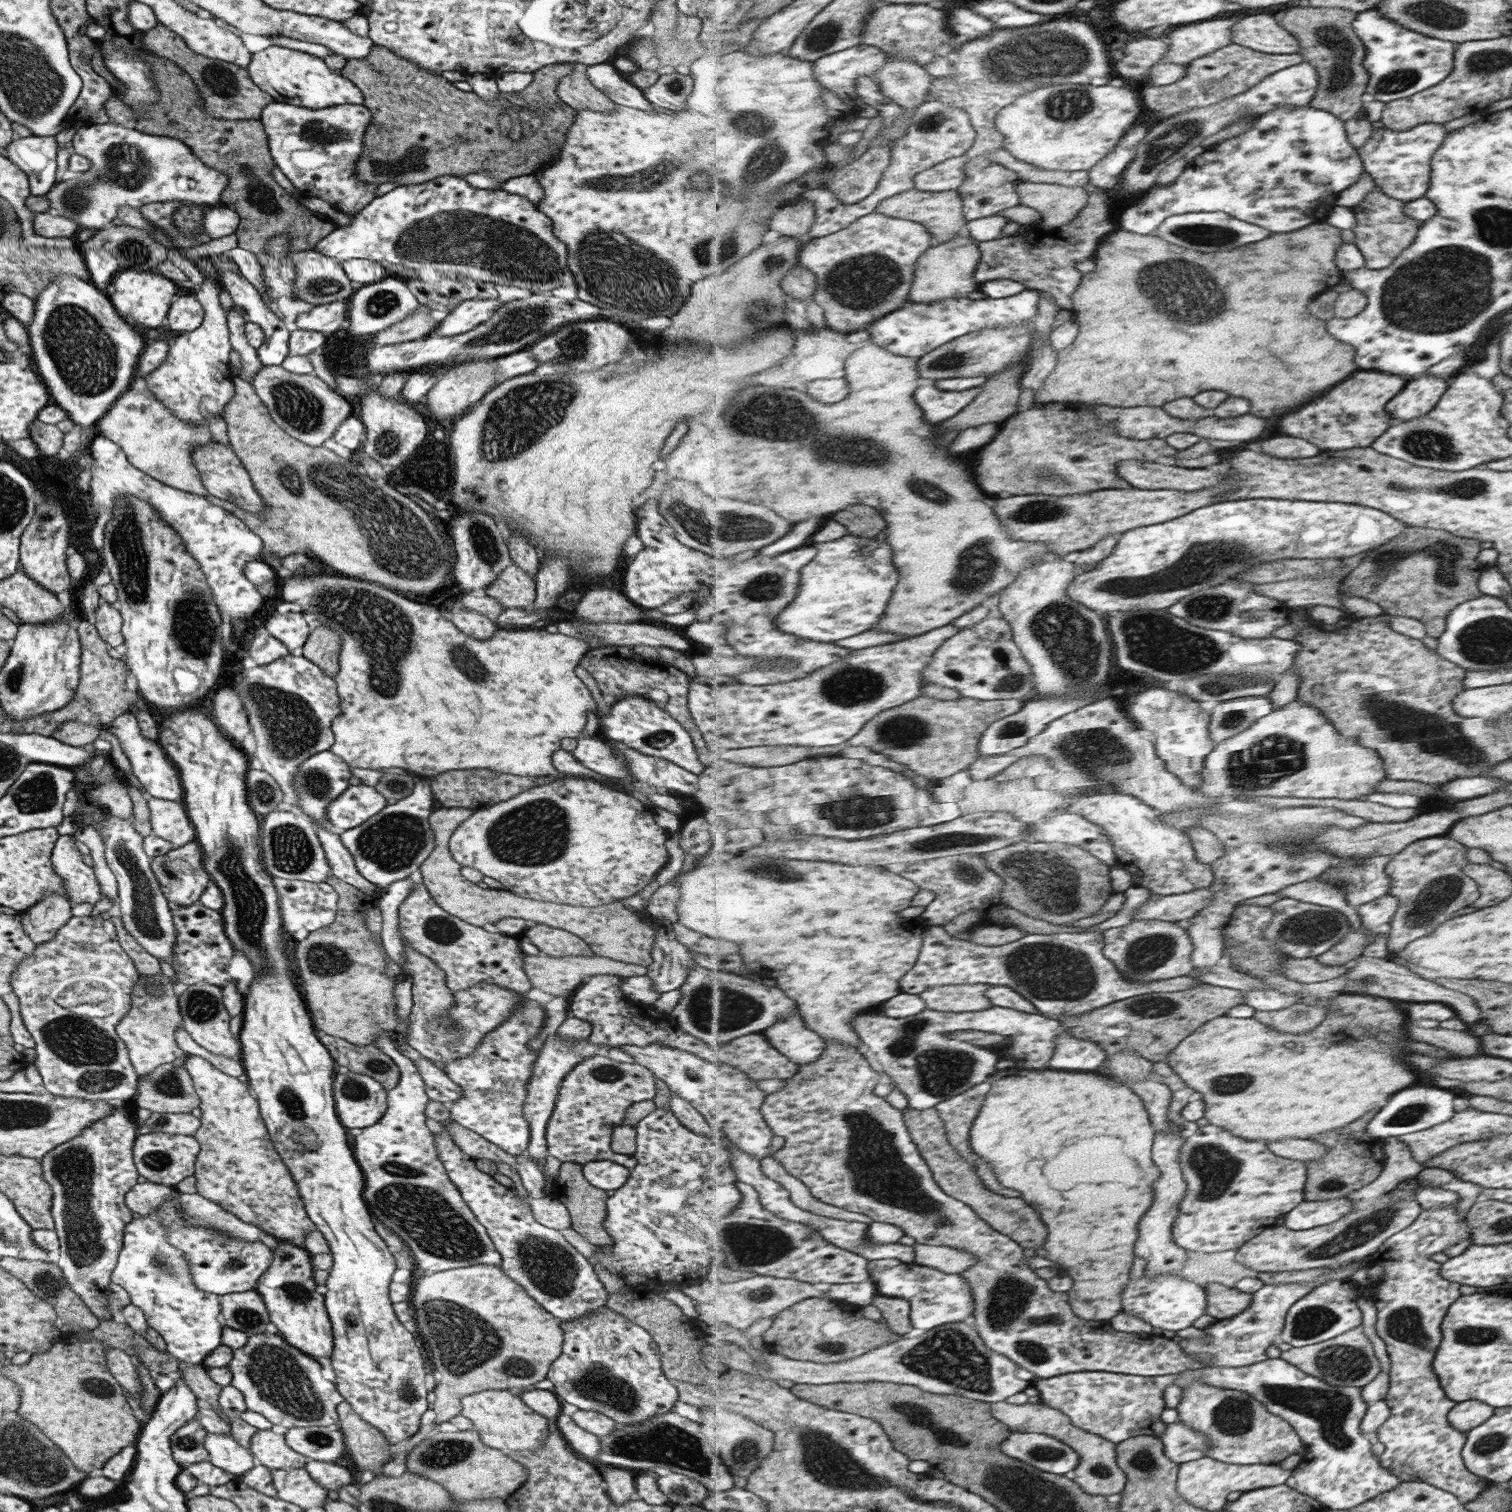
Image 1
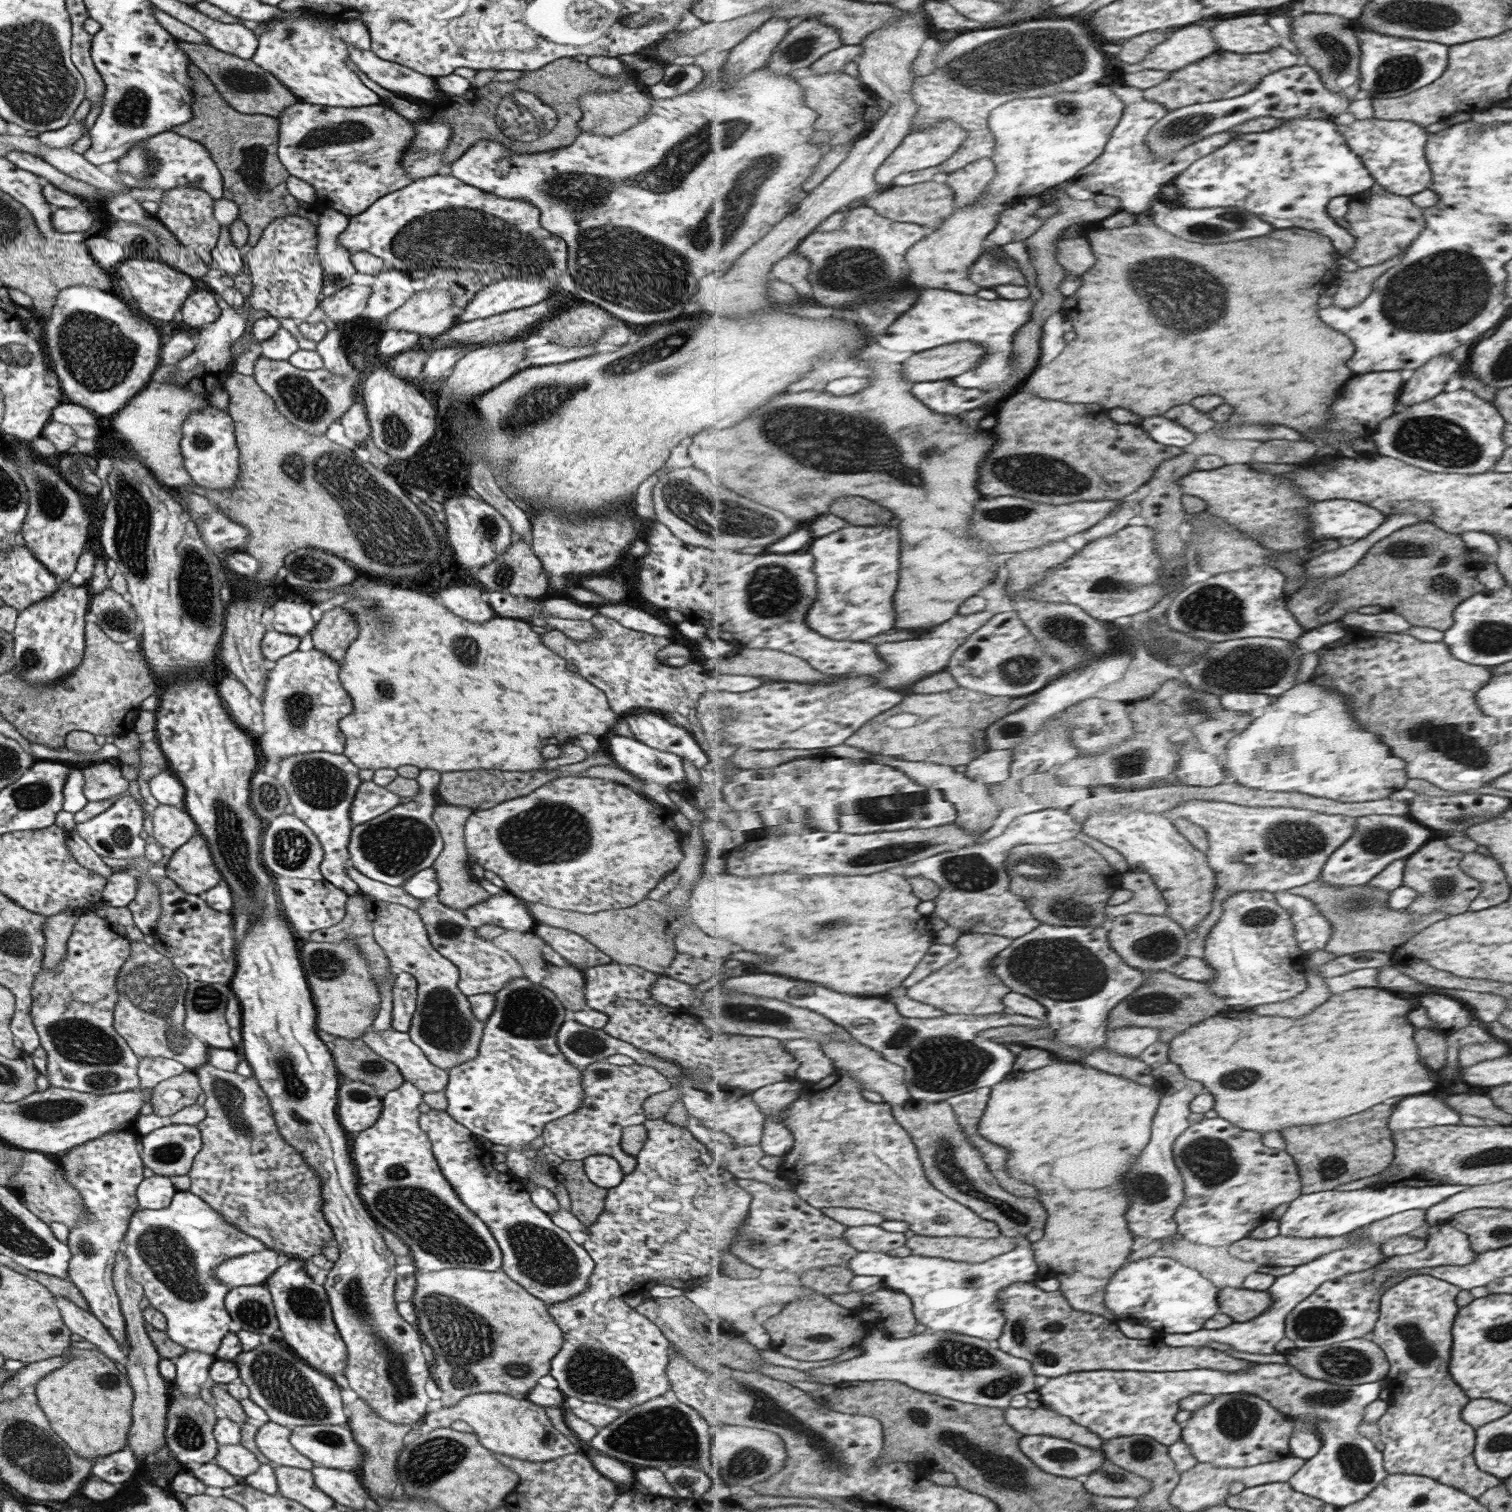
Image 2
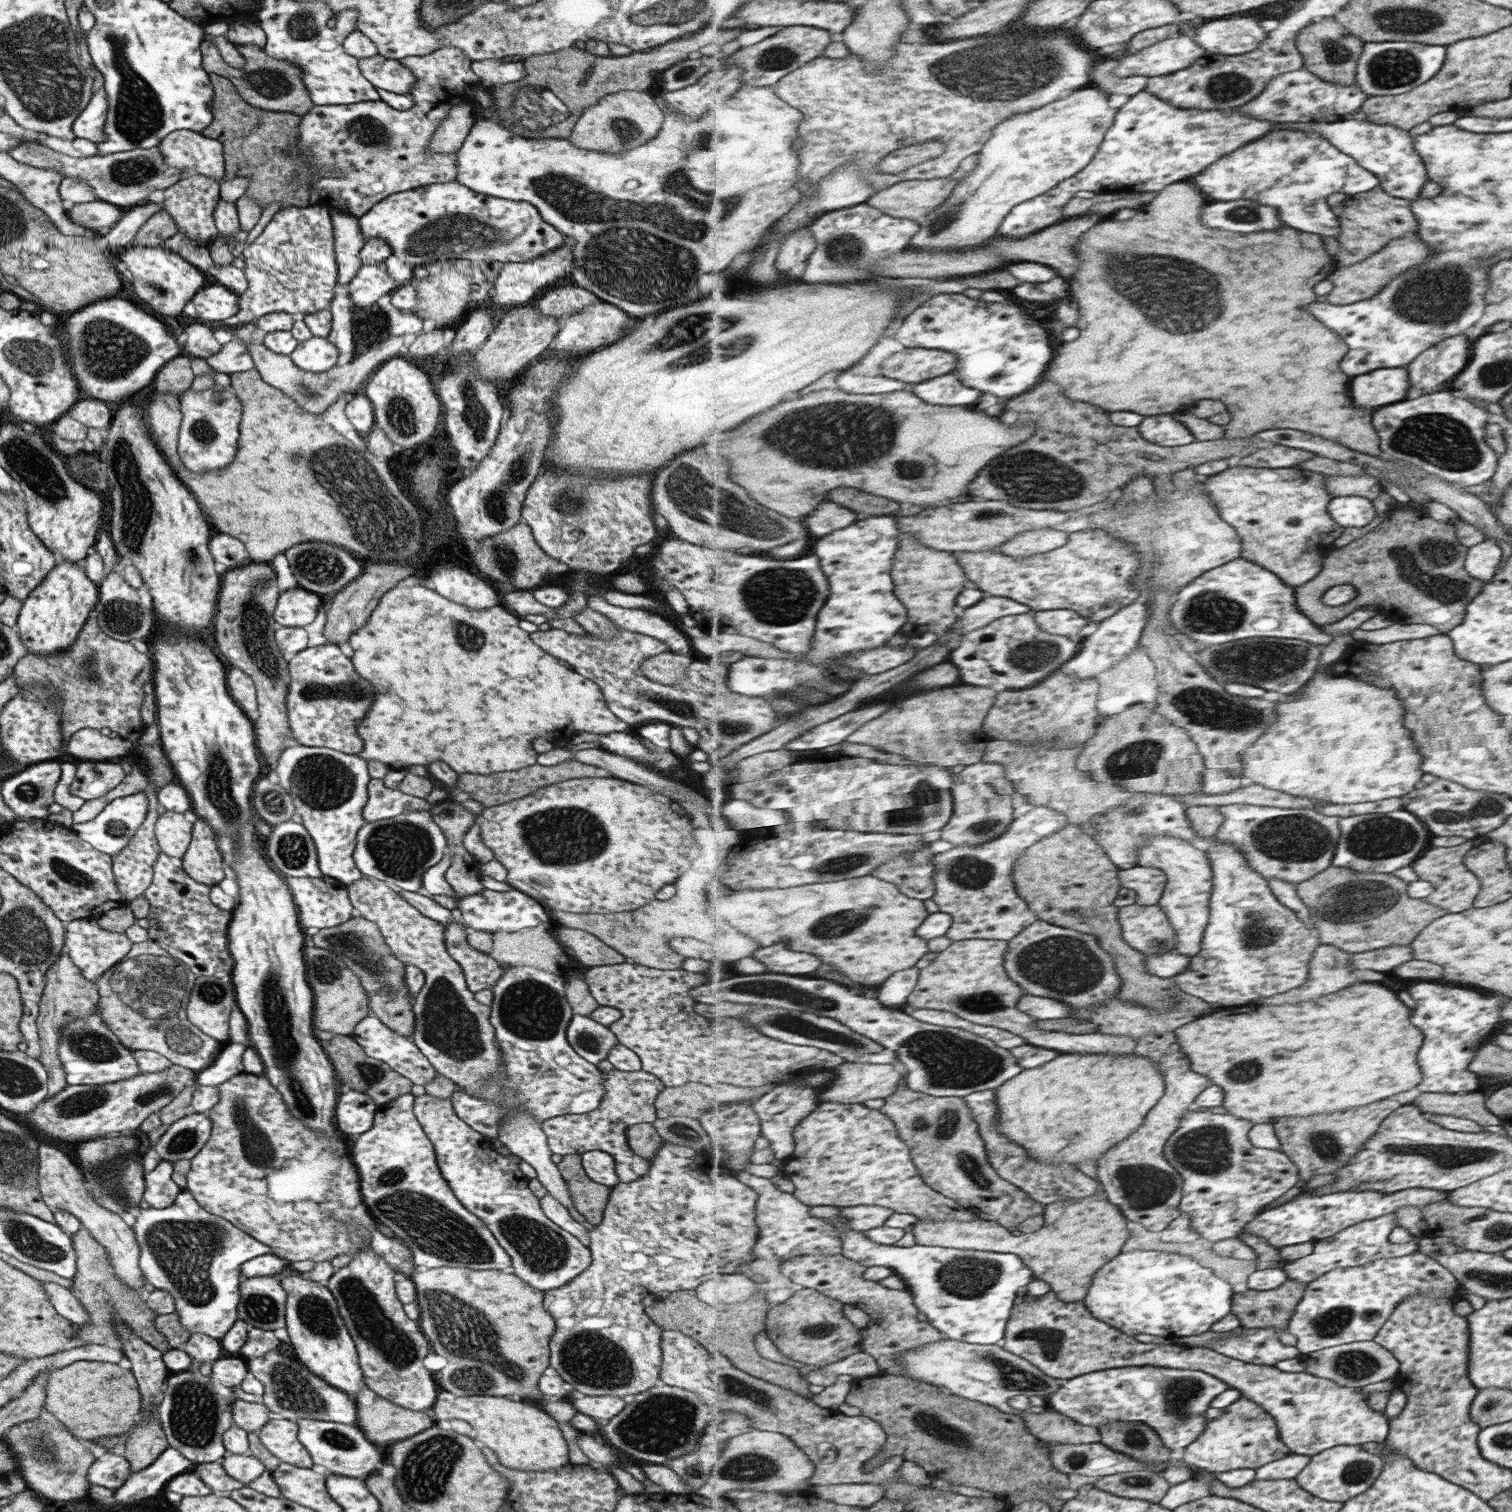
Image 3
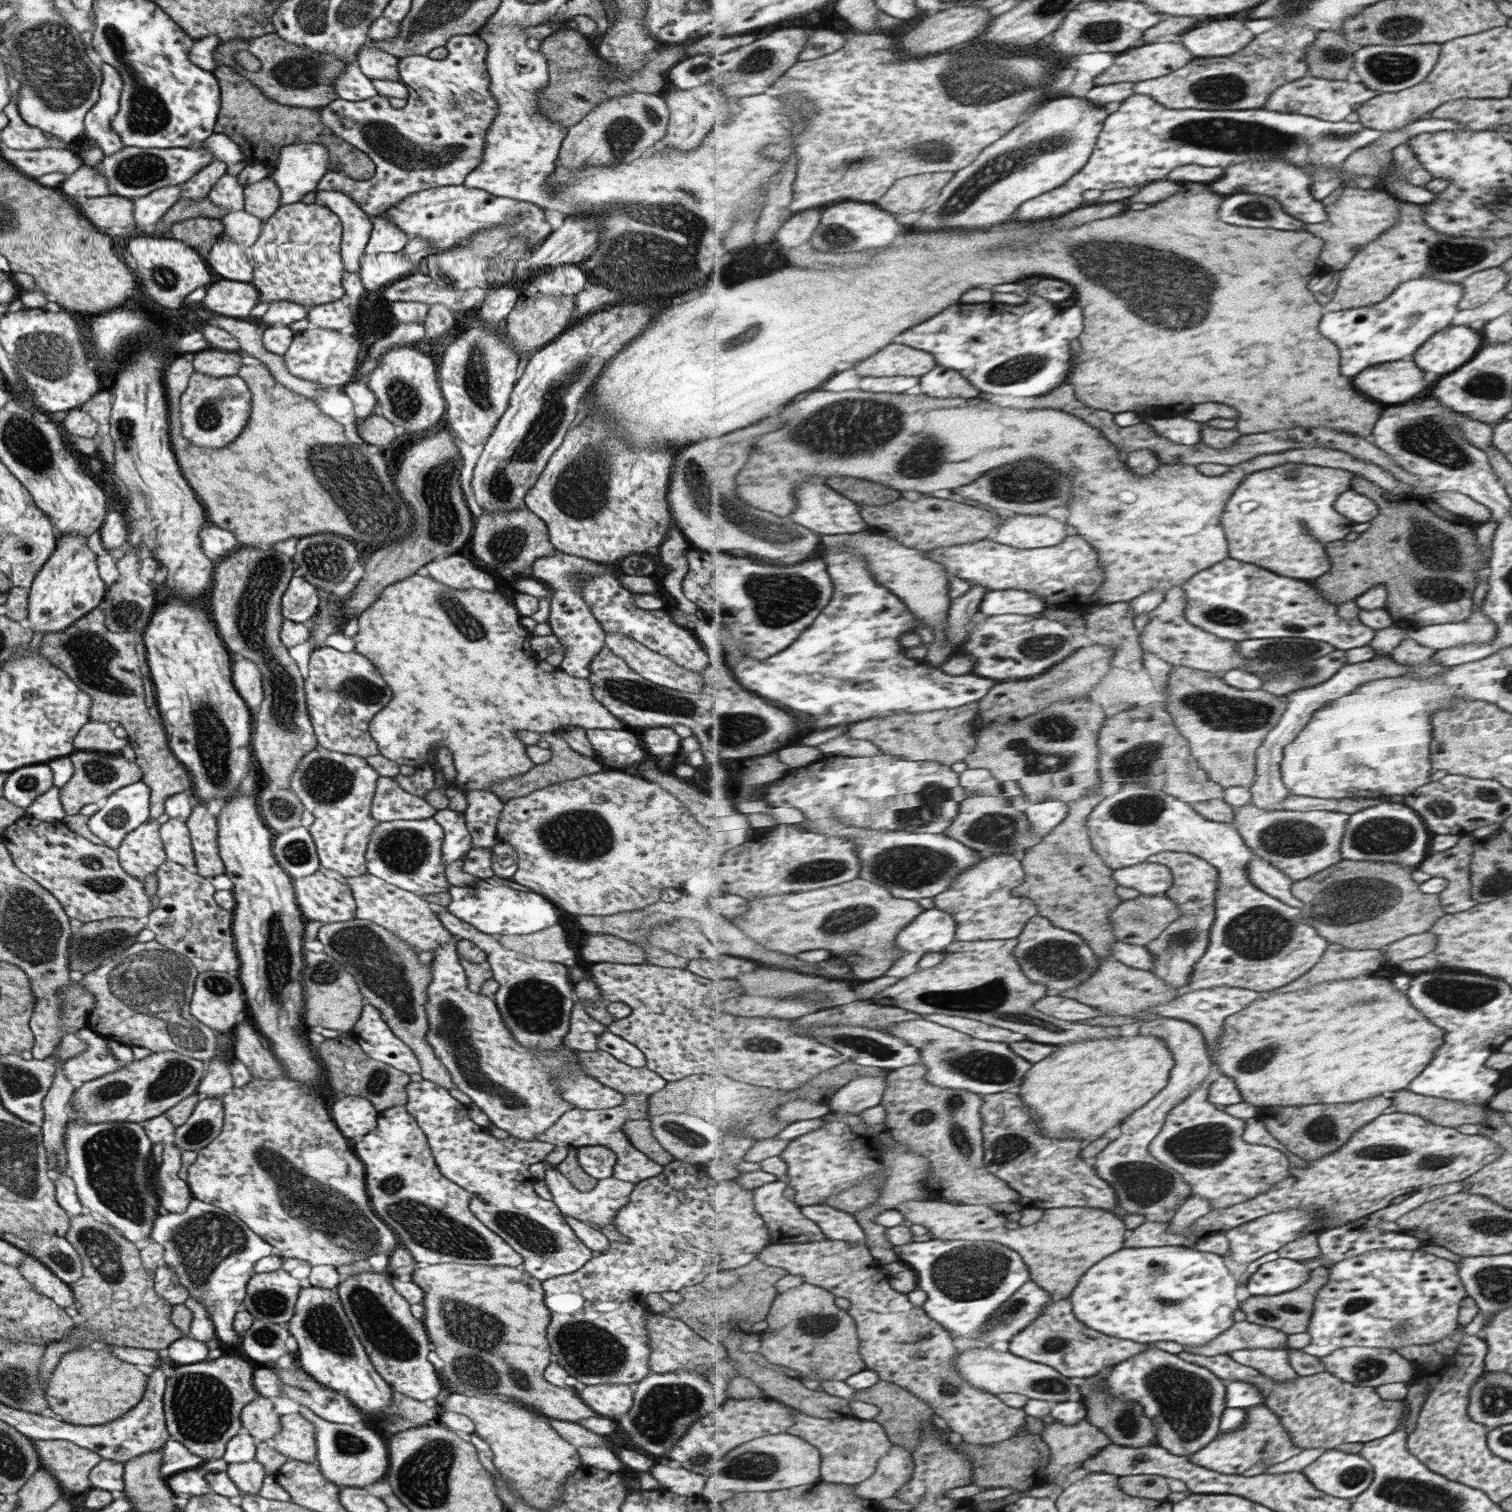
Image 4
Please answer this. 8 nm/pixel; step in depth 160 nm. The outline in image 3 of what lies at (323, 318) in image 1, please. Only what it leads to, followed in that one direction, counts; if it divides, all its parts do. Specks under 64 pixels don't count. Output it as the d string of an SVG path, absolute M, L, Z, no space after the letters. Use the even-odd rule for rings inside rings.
M384 261L361 264L355 276L346 284L350 306L363 309L396 289L396 282L387 274Z

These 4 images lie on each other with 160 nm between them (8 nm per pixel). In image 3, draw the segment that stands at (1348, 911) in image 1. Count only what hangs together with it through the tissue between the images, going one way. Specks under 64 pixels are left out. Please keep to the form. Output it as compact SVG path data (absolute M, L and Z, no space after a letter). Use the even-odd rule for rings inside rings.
M1404 809L1341 817L1340 827L1341 840L1332 865L1349 867L1360 873L1391 873L1411 865L1427 849L1432 837L1424 824Z

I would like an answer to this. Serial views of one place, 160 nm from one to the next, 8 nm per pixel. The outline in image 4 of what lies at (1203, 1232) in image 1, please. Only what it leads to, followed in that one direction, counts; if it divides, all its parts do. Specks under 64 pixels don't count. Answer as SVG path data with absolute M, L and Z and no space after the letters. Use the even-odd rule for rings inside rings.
M1213 1066L1211 1076L1191 1096L1167 1115L1162 1131L1150 1144L1151 1154L1174 1168L1192 1186L1193 1195L1201 1195L1212 1202L1212 1208L1231 1208L1266 1193L1279 1180L1292 1176L1291 1162L1278 1148L1248 1143L1244 1132L1248 1120L1235 1118L1217 1110L1210 1098L1214 1081L1222 1076L1219 1066Z

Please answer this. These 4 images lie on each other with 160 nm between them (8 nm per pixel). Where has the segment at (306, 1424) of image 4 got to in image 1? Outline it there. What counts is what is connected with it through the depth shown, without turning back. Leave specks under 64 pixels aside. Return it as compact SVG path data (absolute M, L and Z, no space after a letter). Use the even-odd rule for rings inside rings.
M271 1429L253 1433L248 1448L257 1457L260 1464L269 1470L304 1468L307 1458L291 1450L284 1441L282 1434L275 1434Z

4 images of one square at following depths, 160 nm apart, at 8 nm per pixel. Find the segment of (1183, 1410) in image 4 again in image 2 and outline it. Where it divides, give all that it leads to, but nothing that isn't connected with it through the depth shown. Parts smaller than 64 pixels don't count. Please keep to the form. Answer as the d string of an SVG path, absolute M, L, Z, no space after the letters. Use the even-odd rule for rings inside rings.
M1286 1362L1284 1364L1256 1364L1252 1368L1246 1368L1239 1372L1225 1372L1210 1368L1177 1372L1114 1371L1111 1369L1073 1372L1059 1376L1059 1378L1048 1379L1047 1384L1044 1384L1037 1392L1041 1396L1039 1402L1042 1406L1045 1404L1047 1408L1051 1408L1063 1416L1069 1416L1077 1424L1087 1427L1105 1441L1124 1436L1145 1435L1152 1436L1168 1447L1182 1440L1184 1435L1183 1425L1181 1426L1181 1423L1179 1424L1175 1420L1175 1416L1181 1412L1180 1403L1183 1399L1195 1394L1211 1394L1217 1397L1223 1394L1249 1393L1259 1396L1278 1408L1291 1420L1297 1419L1318 1424L1318 1429L1324 1438L1322 1450L1318 1452L1317 1456L1304 1463L1304 1467L1298 1474L1288 1481L1299 1492L1327 1501L1340 1509L1366 1499L1370 1492L1374 1491L1375 1487L1389 1474L1382 1467L1382 1452L1375 1449L1375 1443L1363 1434L1361 1426L1364 1422L1366 1408L1378 1399L1379 1390L1386 1386L1386 1381L1383 1379L1367 1384L1333 1384L1305 1376L1294 1365Z

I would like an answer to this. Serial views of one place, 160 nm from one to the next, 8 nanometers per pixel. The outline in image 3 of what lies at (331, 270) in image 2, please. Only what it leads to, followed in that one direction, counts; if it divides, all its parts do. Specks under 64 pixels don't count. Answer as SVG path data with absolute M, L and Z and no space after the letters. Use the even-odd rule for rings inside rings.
M329 211L334 230L334 259L337 267L337 285L346 285L361 265L358 252L364 245L358 217L351 213Z

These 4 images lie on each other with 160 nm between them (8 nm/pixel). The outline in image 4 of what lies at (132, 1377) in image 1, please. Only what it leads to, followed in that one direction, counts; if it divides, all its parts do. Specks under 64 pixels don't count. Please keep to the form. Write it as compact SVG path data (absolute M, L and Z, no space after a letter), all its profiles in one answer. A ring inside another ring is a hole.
M22 1252L23 1260L19 1264L19 1273L33 1289L42 1296L53 1300L59 1308L72 1307L74 1300L72 1298L69 1286L64 1284L62 1280L56 1278L39 1260L33 1256L27 1256Z

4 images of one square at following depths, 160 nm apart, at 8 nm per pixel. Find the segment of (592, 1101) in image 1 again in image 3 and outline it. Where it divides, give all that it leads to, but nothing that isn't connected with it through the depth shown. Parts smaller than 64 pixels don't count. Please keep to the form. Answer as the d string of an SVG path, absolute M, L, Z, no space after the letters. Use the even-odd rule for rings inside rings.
M610 1070L600 1072L600 1083L604 1093L599 1106L591 1112L574 1115L554 1116L542 1121L542 1131L546 1136L551 1154L581 1154L587 1151L606 1152L614 1160L614 1171L619 1183L631 1182L643 1176L649 1168L648 1159L637 1156L627 1144L626 1128L637 1123L652 1123L656 1119L654 1113L655 1097L664 1089L655 1075L637 1070L623 1072Z

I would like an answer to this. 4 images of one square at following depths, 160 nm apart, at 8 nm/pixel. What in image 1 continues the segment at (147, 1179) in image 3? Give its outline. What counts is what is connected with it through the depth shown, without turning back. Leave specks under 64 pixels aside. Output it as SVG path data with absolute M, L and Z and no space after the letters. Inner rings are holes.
M149 1181L134 1184L124 1196L124 1203L131 1212L141 1217L158 1209L162 1200L170 1197L173 1187Z

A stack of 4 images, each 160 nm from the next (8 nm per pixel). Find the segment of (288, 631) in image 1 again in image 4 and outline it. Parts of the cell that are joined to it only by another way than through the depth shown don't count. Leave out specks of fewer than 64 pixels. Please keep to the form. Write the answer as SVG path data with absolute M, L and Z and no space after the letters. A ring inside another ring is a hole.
M292 577L280 600L281 616L296 623L312 618L319 608L321 594L302 577Z

